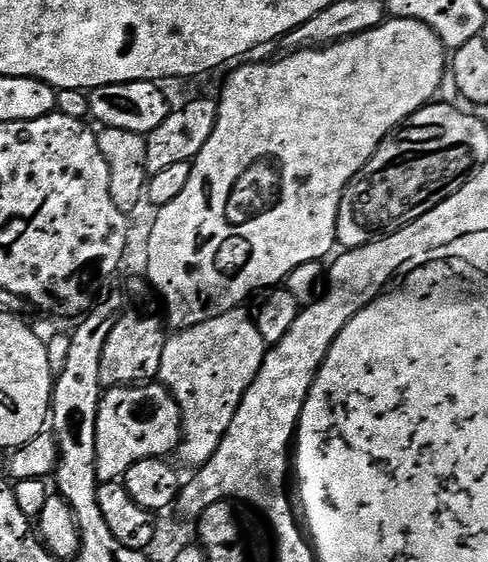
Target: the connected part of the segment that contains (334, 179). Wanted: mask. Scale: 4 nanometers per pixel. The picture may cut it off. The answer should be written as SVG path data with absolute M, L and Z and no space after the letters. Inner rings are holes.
M392 17L386 18L385 22L380 23L375 29L341 39L338 43L328 43L326 47L312 47L306 51L285 53L272 61L245 62L237 65L242 67L232 68L234 71L230 73L229 80L221 87L221 95L219 94L217 99L215 129L211 129L207 145L203 145L203 149L194 157L191 177L183 193L179 193L175 201L156 208L154 215L157 216L154 217L153 228L149 231L149 260L145 263L146 269L149 270L147 278L163 303L169 306L167 323L173 329L203 325L203 321L211 321L211 317L219 317L228 311L238 310L256 291L265 293L284 284L285 278L295 269L299 269L299 265L324 260L326 258L324 255L332 247L338 246L337 214L346 185L365 168L369 158L377 151L377 146L388 135L392 135L398 127L412 119L420 107L434 102L436 95L433 94L440 89L441 82L444 79L446 82L447 79L445 42L430 27L419 21Z

